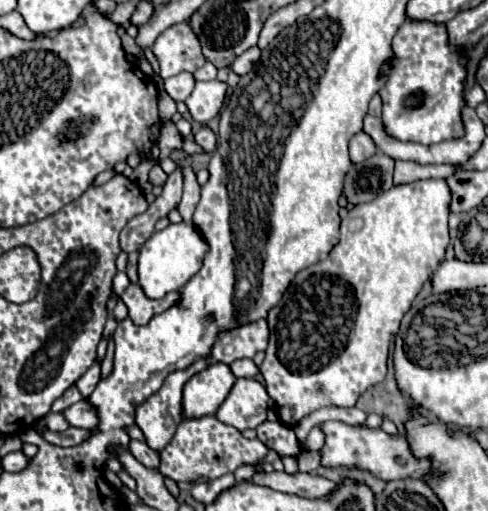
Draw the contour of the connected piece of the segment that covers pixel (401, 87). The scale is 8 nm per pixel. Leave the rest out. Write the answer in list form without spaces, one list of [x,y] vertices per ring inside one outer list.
[[[405,20],[393,38],[393,52],[397,56],[397,62],[389,72],[387,84],[379,90],[383,98],[385,130],[399,140],[411,140],[419,144],[435,144],[443,140],[461,138],[465,134],[461,112],[465,108],[465,82],[467,82],[467,62],[469,62],[467,48],[453,46],[449,42],[445,24],[433,24],[429,20]]]

